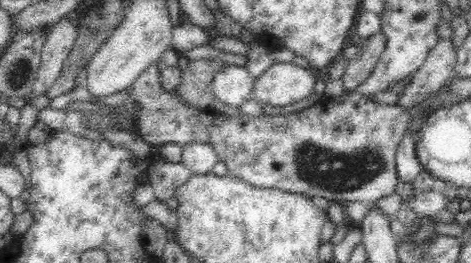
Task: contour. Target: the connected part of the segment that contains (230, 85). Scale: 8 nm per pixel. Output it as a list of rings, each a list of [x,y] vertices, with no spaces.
[[[225,65],[215,73],[210,84],[212,94],[225,104],[234,107],[251,99],[254,81],[243,66]]]

